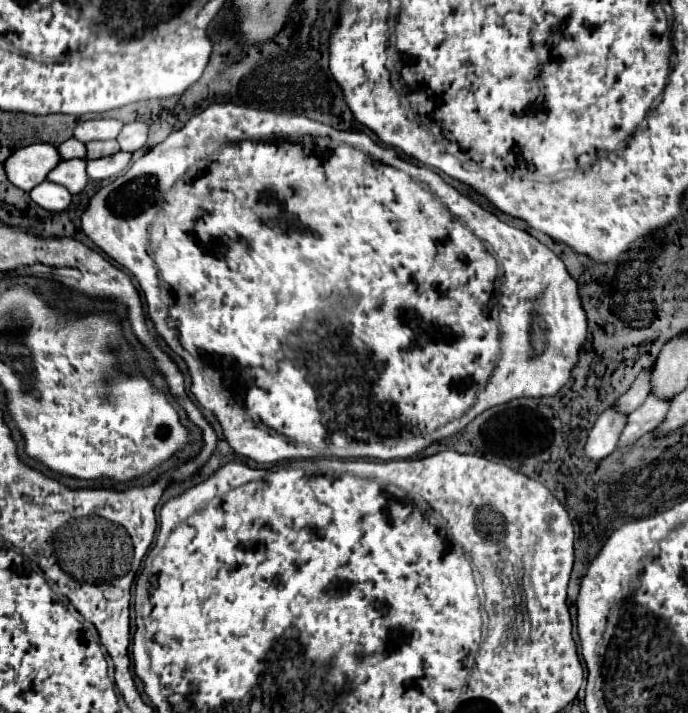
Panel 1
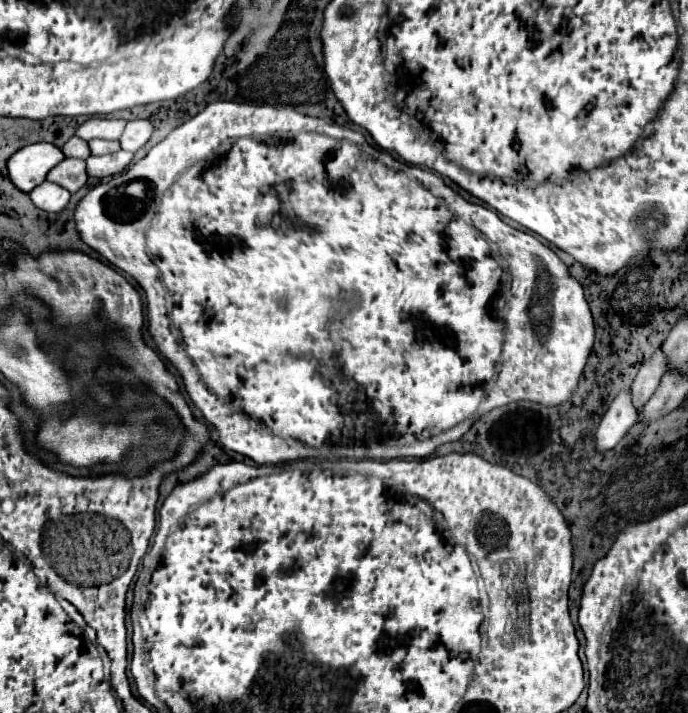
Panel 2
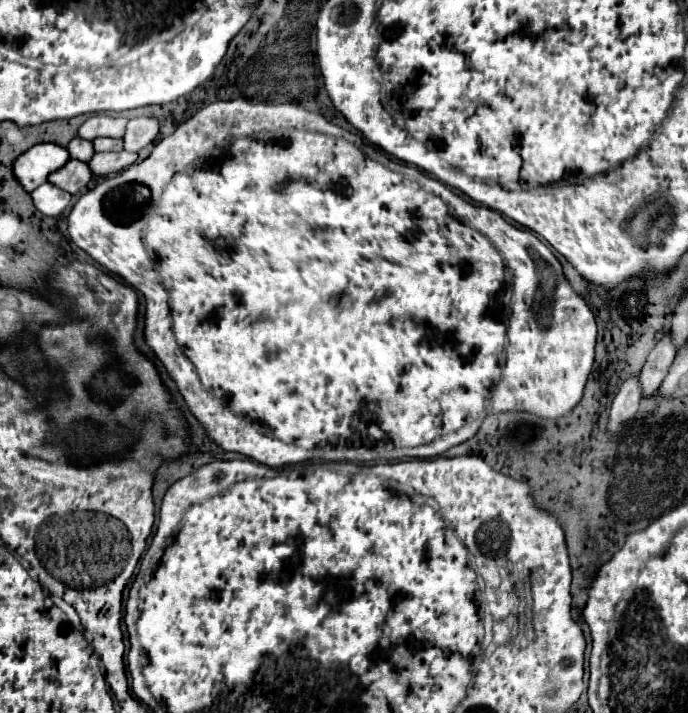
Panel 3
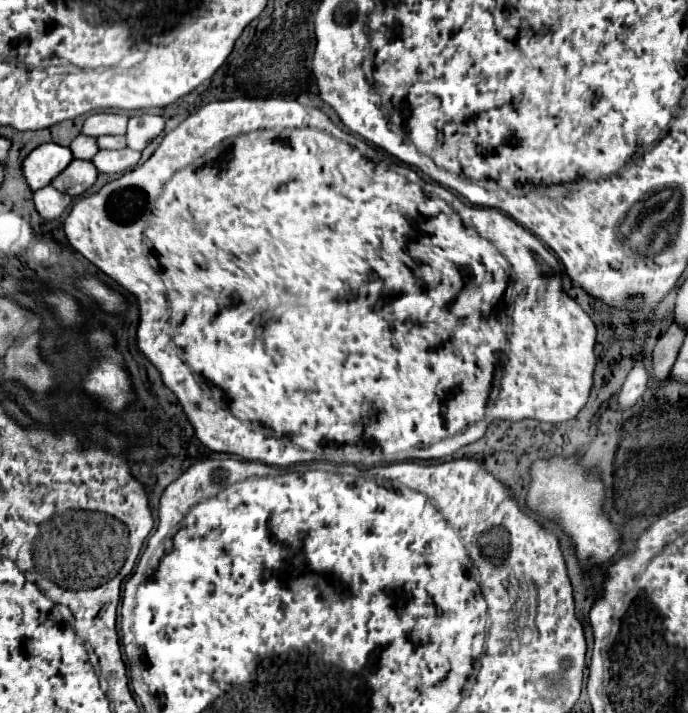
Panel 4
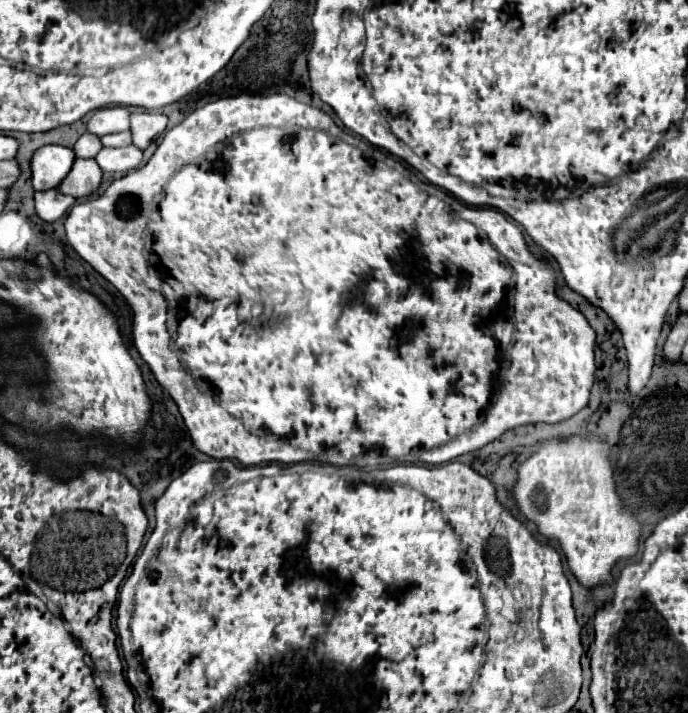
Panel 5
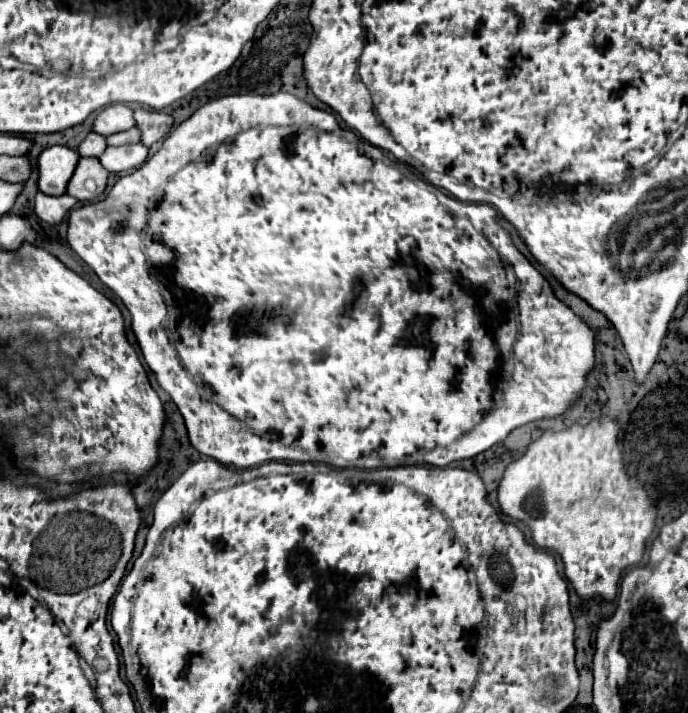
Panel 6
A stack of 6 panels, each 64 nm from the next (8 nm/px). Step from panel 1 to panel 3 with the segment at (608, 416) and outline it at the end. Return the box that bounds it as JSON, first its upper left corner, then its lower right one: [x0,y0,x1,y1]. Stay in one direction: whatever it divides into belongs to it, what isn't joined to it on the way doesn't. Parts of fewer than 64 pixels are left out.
[608,376,642,434]

